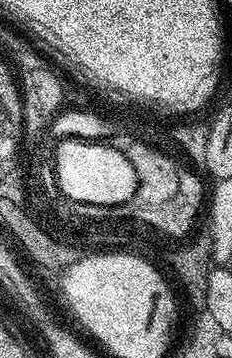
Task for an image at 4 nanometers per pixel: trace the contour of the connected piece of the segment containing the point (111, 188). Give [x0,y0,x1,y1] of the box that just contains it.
[57,139,137,205]

